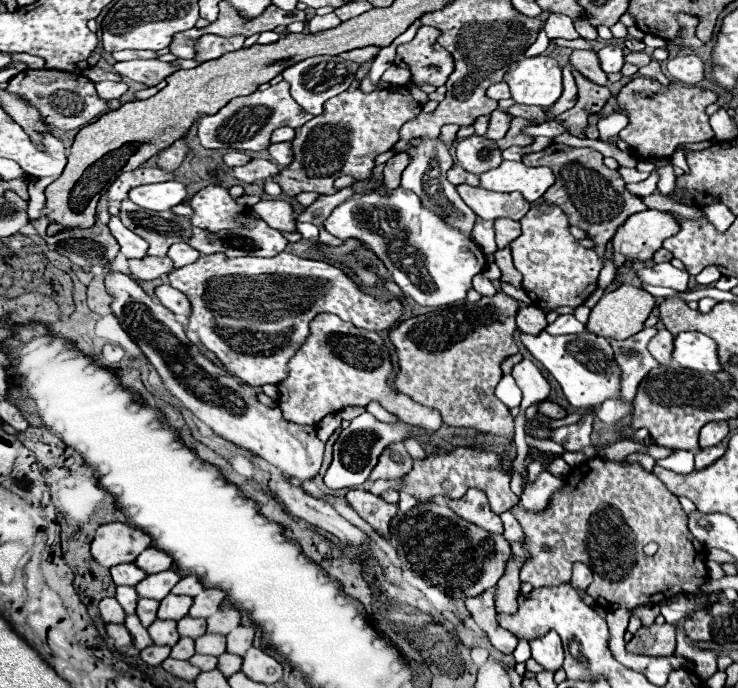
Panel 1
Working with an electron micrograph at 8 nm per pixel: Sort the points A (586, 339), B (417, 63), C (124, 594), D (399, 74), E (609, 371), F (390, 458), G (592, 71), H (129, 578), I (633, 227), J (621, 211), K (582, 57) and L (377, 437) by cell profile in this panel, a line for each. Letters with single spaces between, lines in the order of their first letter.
A E
B
C
D
F
G K
H
I
J
L

